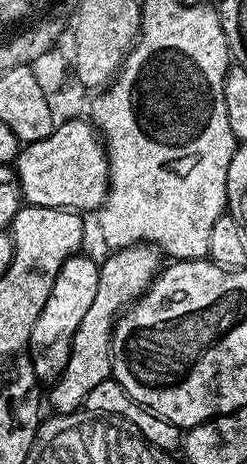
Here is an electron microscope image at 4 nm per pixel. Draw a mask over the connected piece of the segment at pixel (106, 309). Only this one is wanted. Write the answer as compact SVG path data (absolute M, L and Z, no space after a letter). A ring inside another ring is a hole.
M131 247L129 249L115 249L109 254L110 258L104 260L98 267L98 282L96 295L84 319L80 319L80 327L76 327L76 335L70 344L70 354L66 369L49 386L50 405L58 415L74 415L77 409L81 410L86 404L88 391L92 387L104 383L110 376L110 352L114 338L114 323L127 307L134 304L150 282L158 276L160 253L154 247Z

